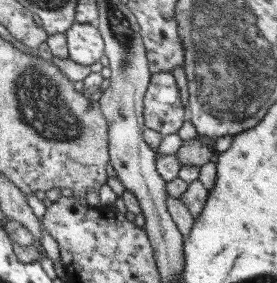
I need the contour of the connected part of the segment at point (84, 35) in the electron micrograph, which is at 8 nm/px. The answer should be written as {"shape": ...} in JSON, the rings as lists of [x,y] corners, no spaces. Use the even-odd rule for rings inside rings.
{"shape":[[[75,22],[65,32],[69,59],[84,66],[99,62],[105,54],[101,32],[91,24]]]}

